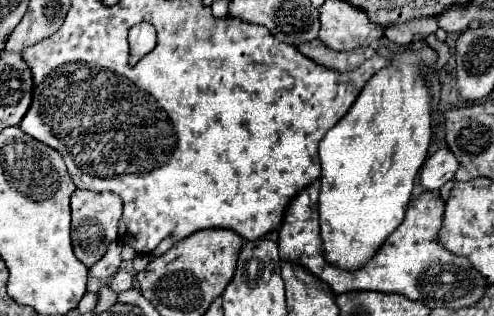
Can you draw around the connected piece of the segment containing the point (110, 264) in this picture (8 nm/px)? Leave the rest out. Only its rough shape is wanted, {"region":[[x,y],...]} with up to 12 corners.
{"region":[[119,240],[95,266],[89,268],[91,276],[99,280],[111,278],[121,264]]}

